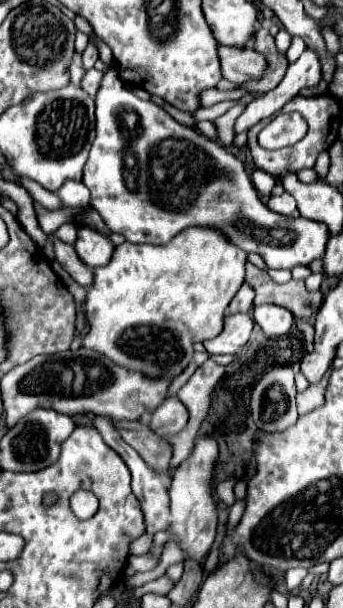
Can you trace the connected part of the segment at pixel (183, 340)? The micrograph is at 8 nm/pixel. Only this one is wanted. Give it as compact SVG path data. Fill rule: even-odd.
M190 227L176 235L166 247L136 245L128 241L118 245L110 263L92 271L94 287L90 287L84 303L90 331L82 339L82 347L106 355L120 367L142 371L142 375L150 379L172 379L180 375L194 357L194 343L214 339L222 333L228 303L244 283L244 263L246 251L234 247L214 229Z

